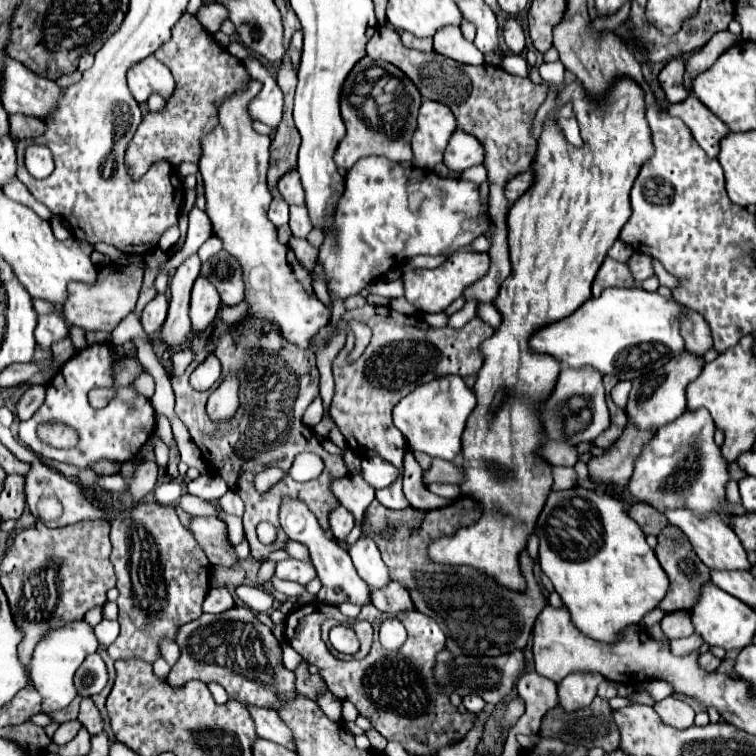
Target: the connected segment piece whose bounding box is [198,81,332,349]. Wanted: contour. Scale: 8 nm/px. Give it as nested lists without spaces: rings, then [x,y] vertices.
[[[250,81],[246,91],[228,97],[218,111],[218,127],[202,139],[202,157],[198,165],[204,179],[206,215],[212,221],[214,235],[222,239],[224,251],[242,265],[246,285],[244,301],[248,303],[246,319],[254,317],[276,325],[288,343],[306,349],[312,337],[330,323],[332,313],[316,297],[312,273],[296,259],[288,245],[278,241],[276,227],[266,215],[268,201],[272,199],[266,187],[270,137],[258,135],[248,117],[248,103],[261,89],[260,81]]]

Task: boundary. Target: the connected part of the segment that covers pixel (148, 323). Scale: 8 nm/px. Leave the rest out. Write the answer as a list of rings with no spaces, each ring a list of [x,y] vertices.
[[[158,293],[146,307],[142,313],[142,327],[148,335],[160,331],[162,323],[166,321],[166,313],[168,313],[168,297],[164,293]]]

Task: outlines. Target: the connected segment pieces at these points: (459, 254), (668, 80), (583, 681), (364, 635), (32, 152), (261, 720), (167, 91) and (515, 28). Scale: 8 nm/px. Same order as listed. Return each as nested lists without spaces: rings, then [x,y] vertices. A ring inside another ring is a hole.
[[[460,249],[452,253],[440,267],[436,269],[414,269],[404,273],[404,289],[406,289],[406,299],[422,313],[440,313],[444,311],[454,299],[462,297],[462,291],[476,283],[484,273],[488,273],[490,257],[488,253],[476,253],[470,249]]]
[[[672,59],[658,75],[660,85],[662,85],[670,103],[680,103],[688,97],[684,85],[682,85],[682,75],[684,75],[684,61],[682,59]]]
[[[572,673],[566,679],[558,683],[558,695],[560,695],[560,707],[566,711],[580,709],[592,703],[596,697],[598,683],[604,681],[598,673]]]
[[[354,623],[354,631],[360,639],[360,649],[354,655],[350,655],[352,659],[364,659],[366,653],[370,651],[372,645],[372,627],[368,623]]]
[[[32,145],[26,149],[26,167],[34,171],[34,177],[46,177],[48,171],[54,171],[52,153],[44,145]]]
[[[246,705],[254,723],[256,723],[256,731],[262,739],[268,739],[268,741],[274,741],[290,751],[296,751],[296,745],[294,745],[294,733],[288,731],[288,725],[278,717],[276,711],[272,709],[262,709],[262,707],[252,707],[252,705]]]
[[[150,55],[128,71],[128,87],[138,103],[148,101],[152,93],[160,93],[164,99],[170,99],[174,93],[174,77],[154,55]]]
[[[508,17],[504,21],[502,37],[504,37],[504,43],[508,45],[508,49],[512,53],[522,53],[522,49],[524,49],[524,31],[522,31],[522,25],[514,17]]]

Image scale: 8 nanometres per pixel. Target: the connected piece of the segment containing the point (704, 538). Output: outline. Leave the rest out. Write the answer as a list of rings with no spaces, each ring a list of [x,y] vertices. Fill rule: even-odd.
[[[688,509],[666,511],[666,517],[668,517],[668,521],[670,521],[672,525],[680,527],[680,529],[688,535],[688,539],[690,539],[690,543],[692,543],[696,555],[698,555],[710,569],[718,569],[718,571],[722,571],[722,569],[726,569],[726,571],[750,571],[752,565],[750,565],[750,561],[748,561],[748,557],[746,557],[746,551],[744,551],[744,547],[742,547],[738,535],[736,535],[728,525],[724,525],[720,517],[710,515],[708,519],[698,519],[698,517],[692,515]]]

